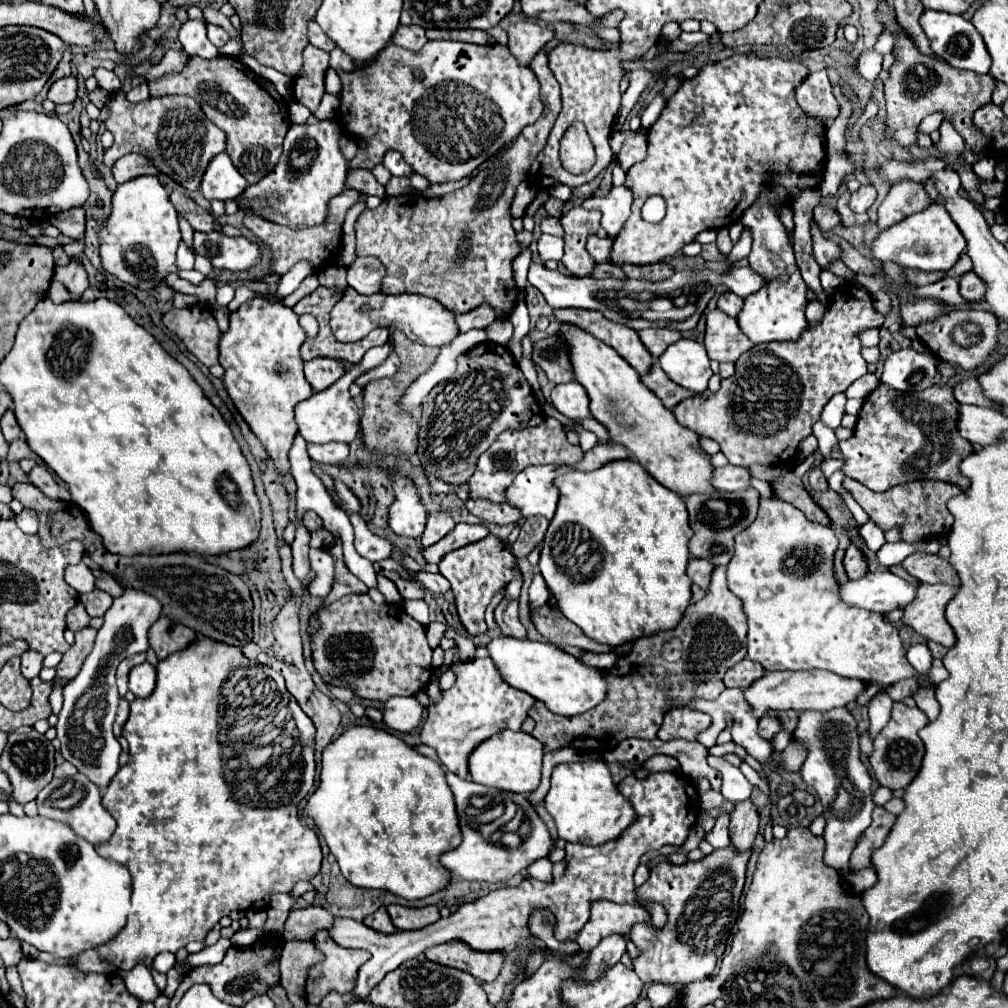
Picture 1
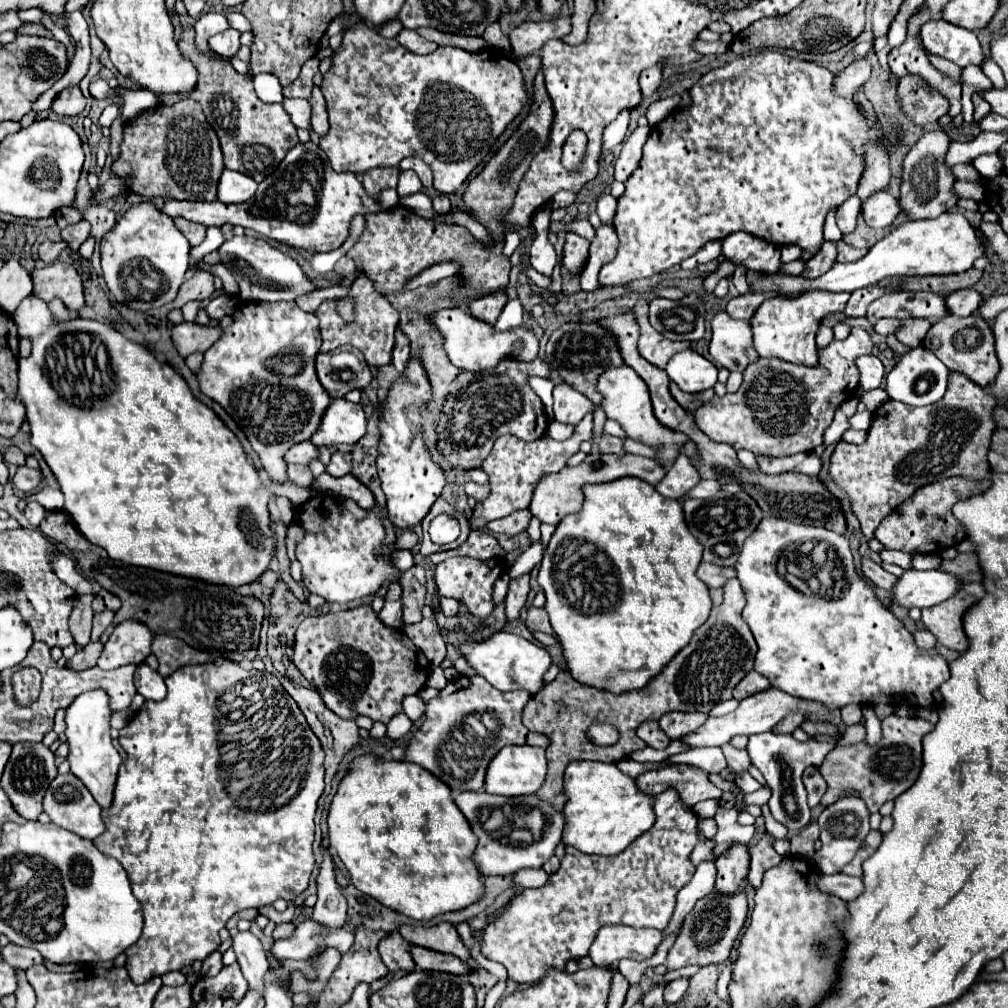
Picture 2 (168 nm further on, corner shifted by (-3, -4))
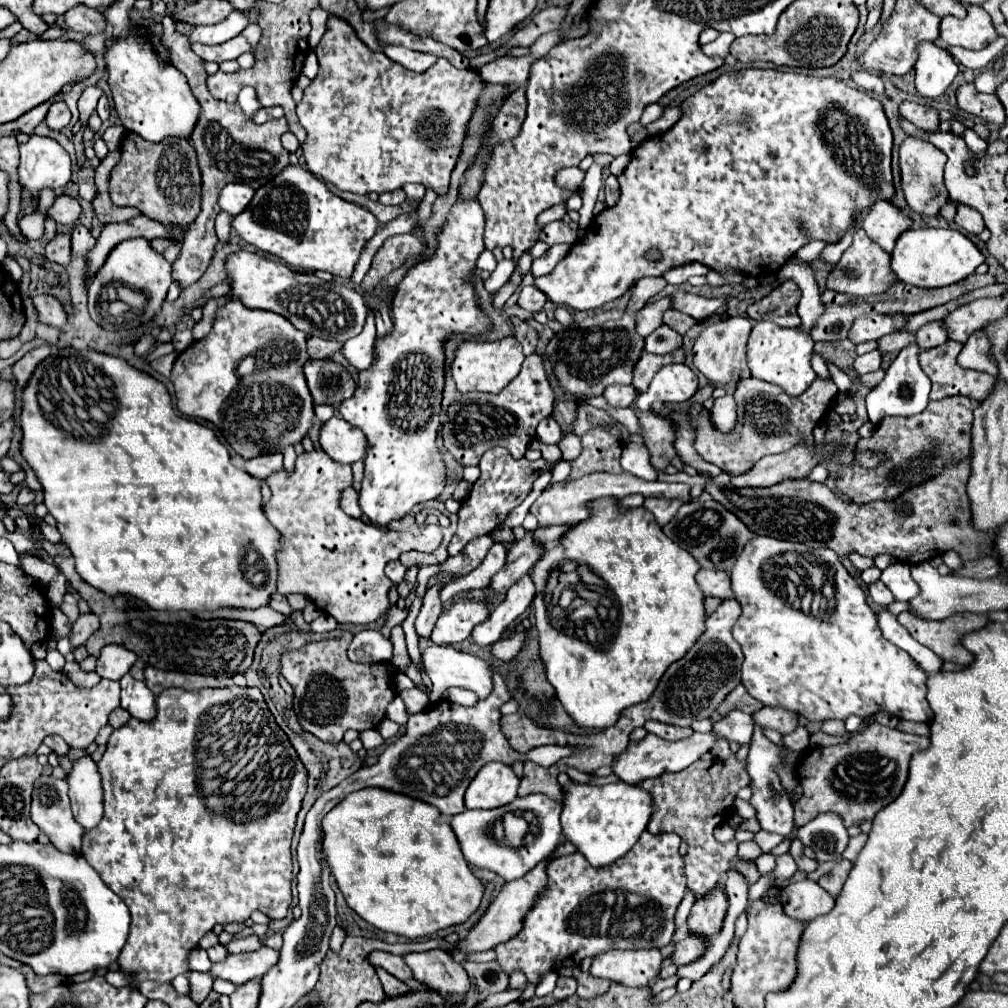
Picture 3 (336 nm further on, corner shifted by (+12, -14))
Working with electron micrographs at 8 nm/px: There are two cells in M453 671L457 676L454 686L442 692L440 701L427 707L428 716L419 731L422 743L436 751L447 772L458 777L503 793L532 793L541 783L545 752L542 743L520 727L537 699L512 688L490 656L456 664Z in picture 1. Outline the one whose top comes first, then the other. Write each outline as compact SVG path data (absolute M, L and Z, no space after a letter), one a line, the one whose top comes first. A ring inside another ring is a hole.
M491 657L474 658L453 666L457 680L451 689L442 692L442 699L429 705L427 717L420 727L420 738L424 745L436 751L439 762L447 772L461 778L469 778L468 755L488 737L506 729L519 731L528 712L537 703L521 689L512 688L501 671L497 670Z
M506 729L482 741L468 755L467 769L469 780L484 786L492 787L500 792L514 794L529 794L536 790L541 783L543 767L542 743L534 735L524 731Z

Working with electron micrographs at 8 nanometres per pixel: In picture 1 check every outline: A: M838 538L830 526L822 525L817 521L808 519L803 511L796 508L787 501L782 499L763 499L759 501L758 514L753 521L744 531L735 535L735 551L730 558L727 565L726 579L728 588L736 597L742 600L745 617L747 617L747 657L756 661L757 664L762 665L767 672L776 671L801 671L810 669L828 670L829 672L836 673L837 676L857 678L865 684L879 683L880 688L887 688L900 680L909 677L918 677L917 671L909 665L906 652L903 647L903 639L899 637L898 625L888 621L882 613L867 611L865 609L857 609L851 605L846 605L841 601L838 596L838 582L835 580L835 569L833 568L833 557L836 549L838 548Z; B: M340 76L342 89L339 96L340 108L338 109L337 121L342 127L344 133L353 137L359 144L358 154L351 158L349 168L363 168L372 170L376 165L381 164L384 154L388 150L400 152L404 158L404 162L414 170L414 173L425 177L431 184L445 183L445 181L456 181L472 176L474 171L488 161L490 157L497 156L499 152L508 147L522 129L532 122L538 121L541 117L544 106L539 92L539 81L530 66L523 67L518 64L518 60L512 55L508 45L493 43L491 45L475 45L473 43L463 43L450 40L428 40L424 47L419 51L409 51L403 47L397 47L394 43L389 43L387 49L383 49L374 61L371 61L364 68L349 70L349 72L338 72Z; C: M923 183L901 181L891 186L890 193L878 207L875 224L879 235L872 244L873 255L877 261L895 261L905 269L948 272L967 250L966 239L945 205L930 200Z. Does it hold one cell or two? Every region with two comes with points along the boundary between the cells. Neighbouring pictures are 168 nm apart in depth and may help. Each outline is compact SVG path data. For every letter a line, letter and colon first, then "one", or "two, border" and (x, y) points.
A: one
B: one
C: two, border (932, 202), (925, 208), (902, 218), (879, 233)

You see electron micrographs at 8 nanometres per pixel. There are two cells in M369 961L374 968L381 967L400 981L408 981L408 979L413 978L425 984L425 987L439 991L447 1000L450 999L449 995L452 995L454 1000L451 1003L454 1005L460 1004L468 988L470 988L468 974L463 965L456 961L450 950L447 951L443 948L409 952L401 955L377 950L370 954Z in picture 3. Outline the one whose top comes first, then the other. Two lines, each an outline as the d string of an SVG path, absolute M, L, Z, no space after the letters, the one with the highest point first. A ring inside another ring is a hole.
M429 949L401 954L414 978L425 987L439 991L447 1000L452 995L454 1005L459 1005L470 988L468 974L450 950Z
M377 950L370 954L369 961L374 968L381 967L381 969L385 969L394 977L400 979L400 981L408 981L408 979L414 978L410 967L406 965L406 962L399 954Z

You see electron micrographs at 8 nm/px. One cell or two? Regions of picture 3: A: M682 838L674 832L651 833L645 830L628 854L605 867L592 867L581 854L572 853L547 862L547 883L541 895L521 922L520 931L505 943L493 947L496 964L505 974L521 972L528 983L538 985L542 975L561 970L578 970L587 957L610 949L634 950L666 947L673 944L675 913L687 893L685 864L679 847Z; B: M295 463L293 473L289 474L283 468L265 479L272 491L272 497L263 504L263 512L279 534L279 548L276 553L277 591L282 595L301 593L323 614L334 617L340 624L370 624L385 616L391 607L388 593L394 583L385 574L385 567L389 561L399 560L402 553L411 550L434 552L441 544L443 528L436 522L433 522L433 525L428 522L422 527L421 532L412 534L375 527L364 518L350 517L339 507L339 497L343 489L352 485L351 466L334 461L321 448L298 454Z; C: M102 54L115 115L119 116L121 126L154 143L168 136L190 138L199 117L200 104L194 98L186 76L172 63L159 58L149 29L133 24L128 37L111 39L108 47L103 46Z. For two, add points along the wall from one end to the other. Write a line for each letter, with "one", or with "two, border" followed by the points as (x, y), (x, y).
A: one
B: one
C: one

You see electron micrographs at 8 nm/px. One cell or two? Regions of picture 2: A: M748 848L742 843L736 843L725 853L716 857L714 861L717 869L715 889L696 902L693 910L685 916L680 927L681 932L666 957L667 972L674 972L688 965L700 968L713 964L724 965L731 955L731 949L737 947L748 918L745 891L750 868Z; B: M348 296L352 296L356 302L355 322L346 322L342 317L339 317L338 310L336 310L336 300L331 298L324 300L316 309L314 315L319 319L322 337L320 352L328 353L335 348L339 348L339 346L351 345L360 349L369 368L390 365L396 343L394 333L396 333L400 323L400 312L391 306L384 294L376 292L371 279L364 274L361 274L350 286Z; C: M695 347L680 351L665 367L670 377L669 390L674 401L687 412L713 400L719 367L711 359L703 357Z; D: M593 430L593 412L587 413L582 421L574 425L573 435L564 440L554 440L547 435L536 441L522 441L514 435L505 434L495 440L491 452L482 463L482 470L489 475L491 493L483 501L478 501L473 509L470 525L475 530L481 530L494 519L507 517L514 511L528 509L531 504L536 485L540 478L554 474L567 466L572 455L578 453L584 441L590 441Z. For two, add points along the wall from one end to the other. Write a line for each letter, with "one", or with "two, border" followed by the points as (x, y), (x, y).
A: two, border (714, 890), (726, 894), (737, 892), (740, 889), (744, 890)
B: one
C: two, border (670, 382), (673, 381), (685, 392), (698, 392), (706, 388), (712, 388)
D: one

